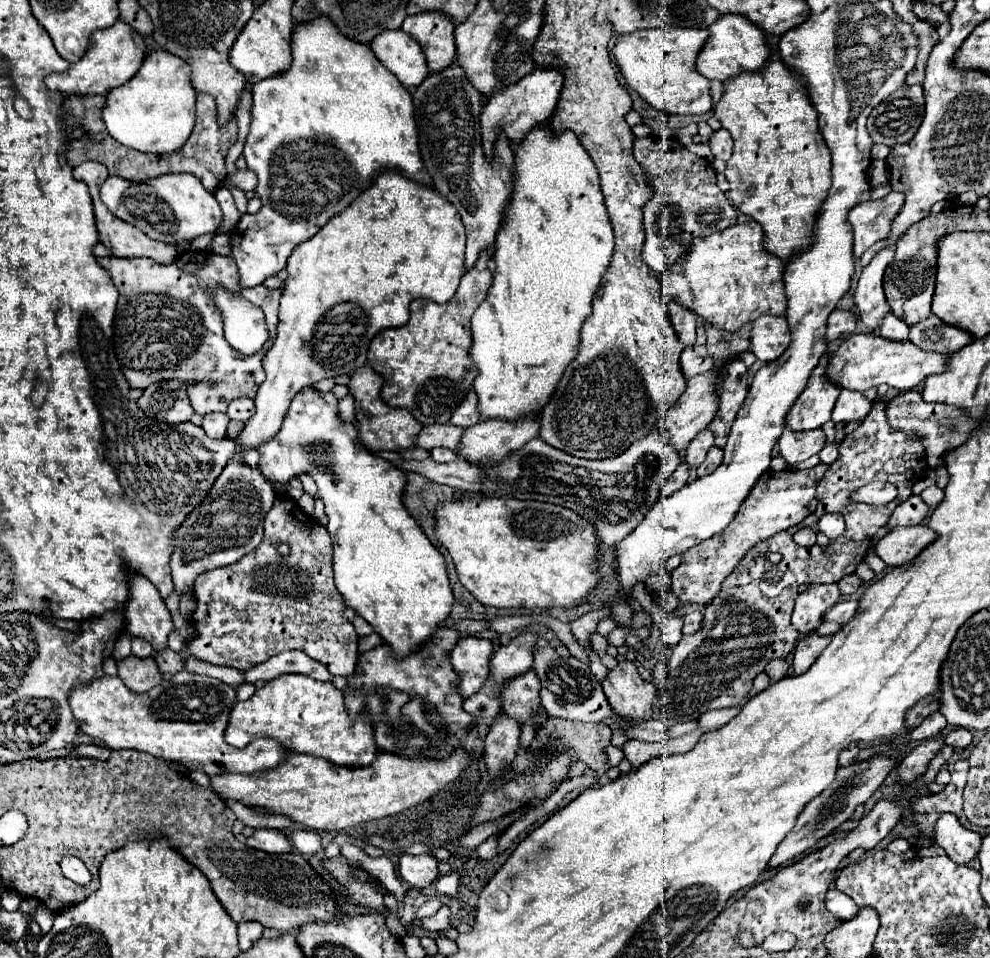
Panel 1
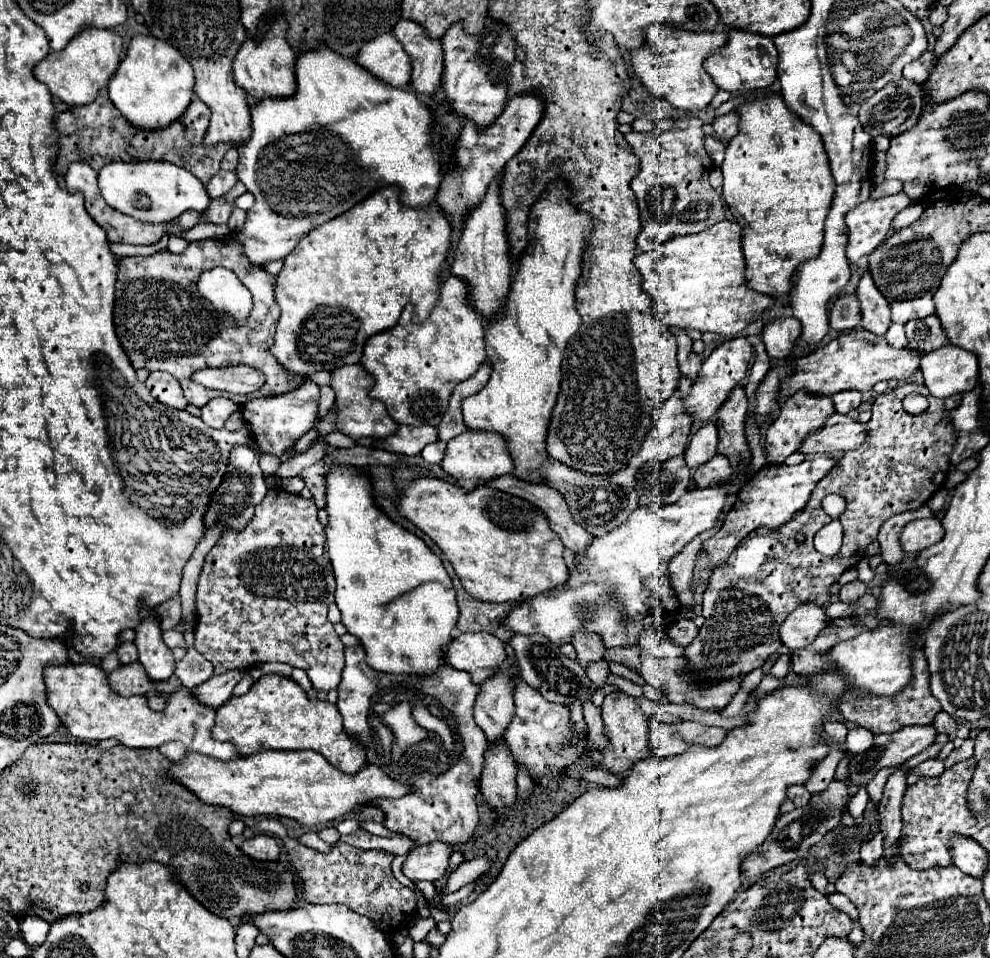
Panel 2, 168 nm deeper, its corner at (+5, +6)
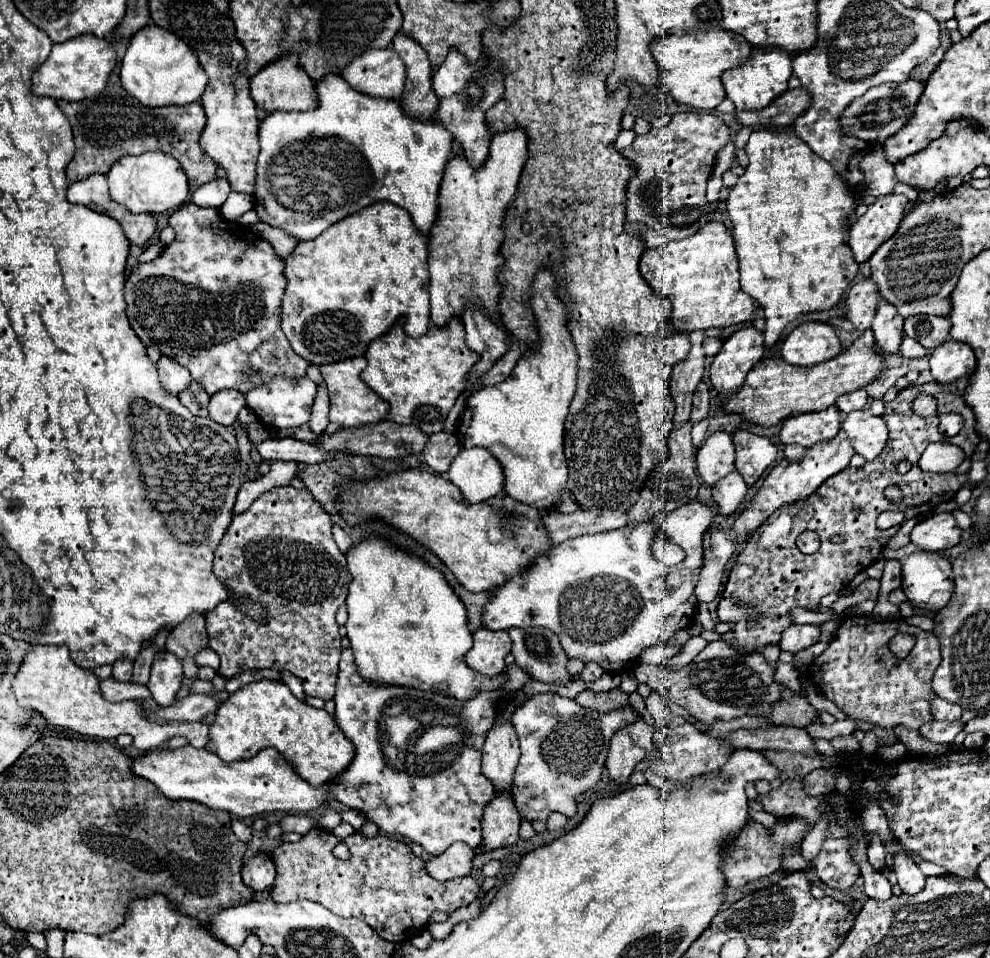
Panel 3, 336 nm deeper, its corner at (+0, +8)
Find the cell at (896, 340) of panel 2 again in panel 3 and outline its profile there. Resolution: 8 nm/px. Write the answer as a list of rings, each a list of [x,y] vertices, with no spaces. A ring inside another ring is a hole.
[[[904,337],[904,339],[902,339],[902,345],[900,345],[900,353],[902,353],[904,357],[922,357],[922,355],[926,355],[928,351],[926,351],[922,345],[918,345],[914,339]]]

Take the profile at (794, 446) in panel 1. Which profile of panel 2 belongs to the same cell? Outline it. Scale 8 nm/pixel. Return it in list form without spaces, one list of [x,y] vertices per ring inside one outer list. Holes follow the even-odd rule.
[[[835,413],[827,419],[825,427],[817,435],[809,435],[809,439],[805,439],[799,451],[805,455],[851,451],[859,449],[865,443],[865,437],[867,429],[863,423],[859,423],[857,417]]]

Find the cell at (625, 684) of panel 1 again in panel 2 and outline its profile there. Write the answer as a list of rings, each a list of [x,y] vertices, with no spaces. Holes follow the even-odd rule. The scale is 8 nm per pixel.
[[[615,691],[615,693],[609,693],[601,705],[603,709],[603,723],[605,723],[605,735],[609,739],[609,745],[603,749],[603,767],[615,775],[623,775],[627,771],[631,771],[631,767],[645,759],[645,757],[651,757],[651,749],[649,749],[649,743],[647,743],[647,731],[649,731],[649,725],[647,725],[647,719],[639,707],[639,703],[625,695],[623,691]]]

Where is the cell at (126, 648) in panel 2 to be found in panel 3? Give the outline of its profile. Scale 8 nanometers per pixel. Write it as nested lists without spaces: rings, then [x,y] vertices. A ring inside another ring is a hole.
[[[122,657],[114,663],[112,677],[118,679],[118,681],[130,681],[132,679],[132,669],[134,669],[134,661],[130,661],[128,657]]]

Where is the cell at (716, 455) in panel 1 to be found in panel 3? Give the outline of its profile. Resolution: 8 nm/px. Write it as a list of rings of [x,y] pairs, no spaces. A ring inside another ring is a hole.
[[[734,471],[722,477],[722,481],[718,481],[718,485],[712,487],[712,497],[718,503],[718,511],[722,515],[730,515],[740,509],[746,491],[748,491],[748,485],[744,483],[742,475]]]

